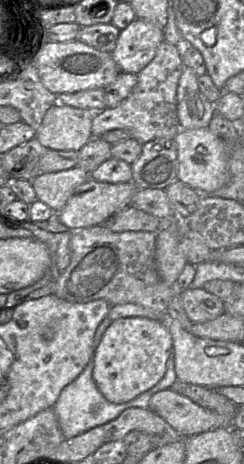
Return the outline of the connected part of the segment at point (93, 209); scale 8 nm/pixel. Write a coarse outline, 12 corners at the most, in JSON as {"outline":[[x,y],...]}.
{"outline":[[89,178],[54,212],[70,229],[129,207],[132,182]]}

